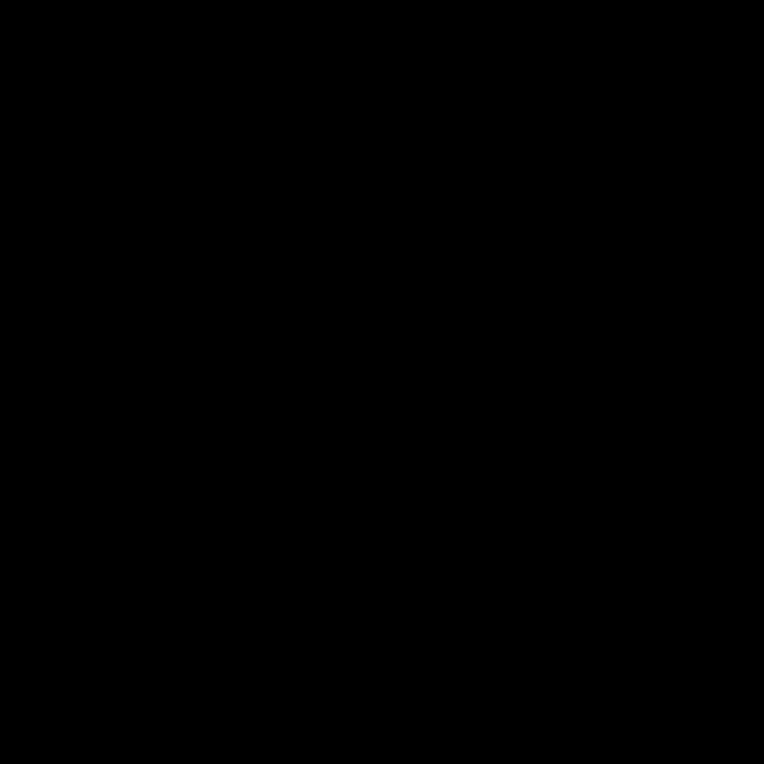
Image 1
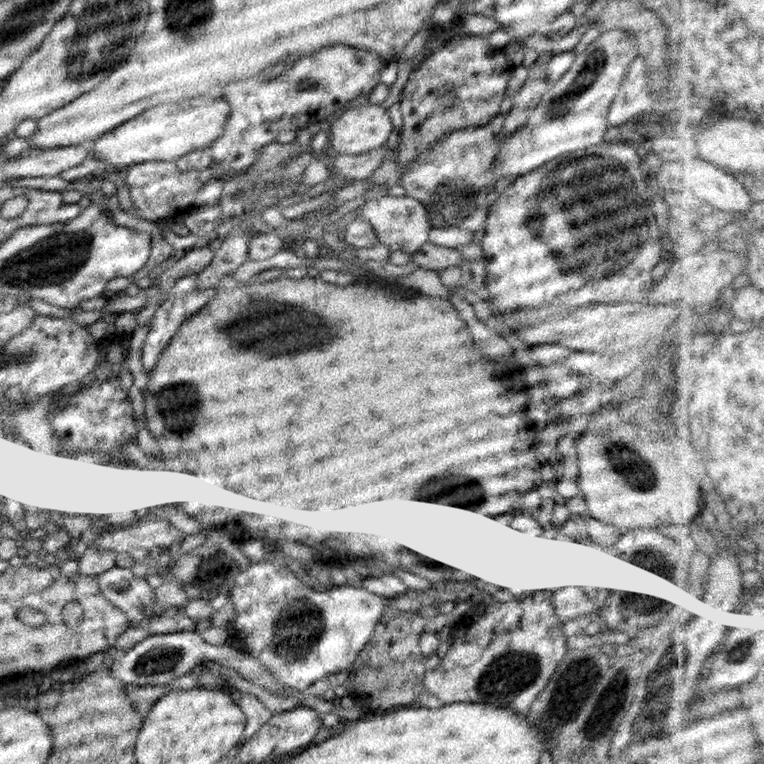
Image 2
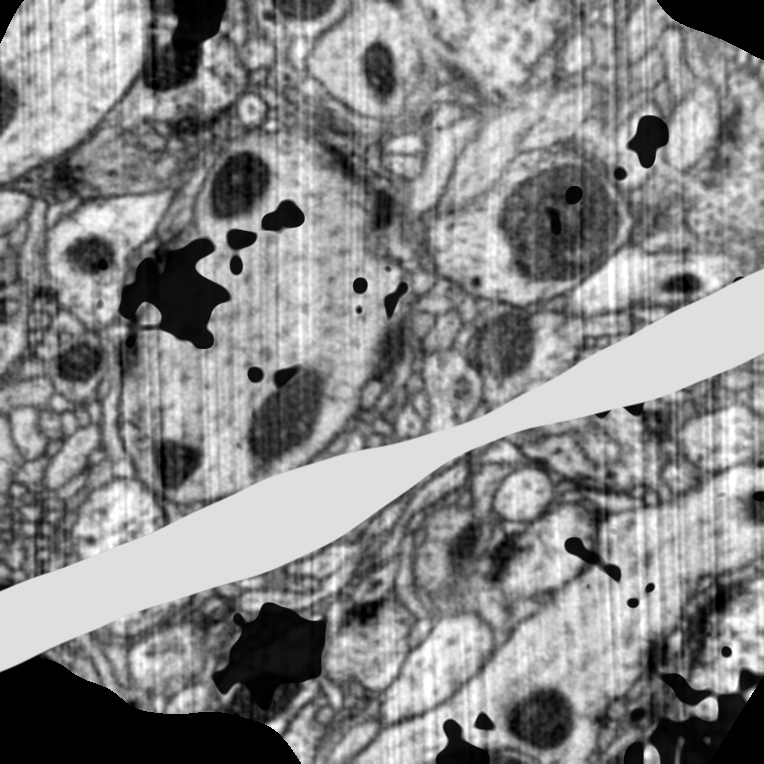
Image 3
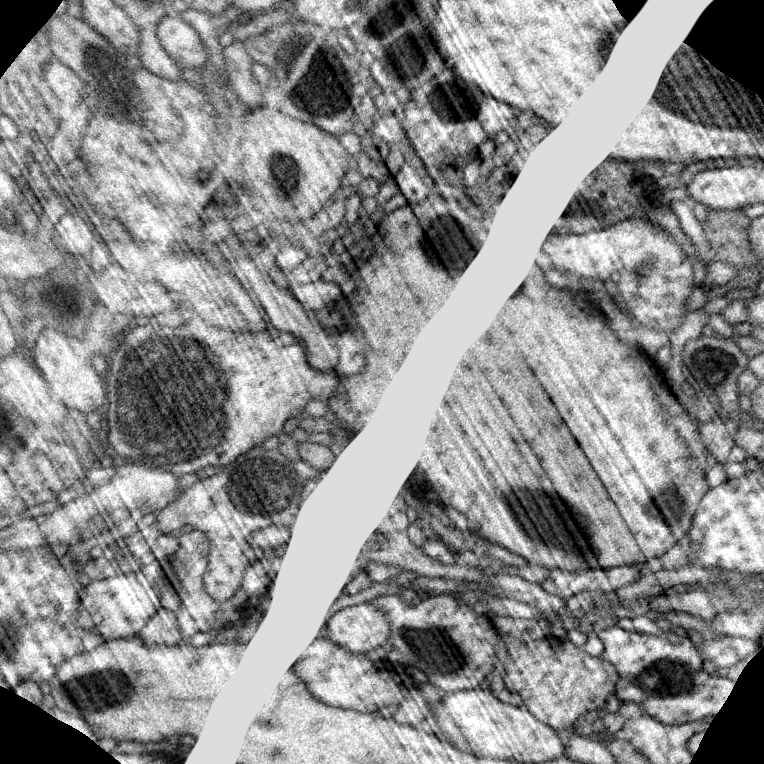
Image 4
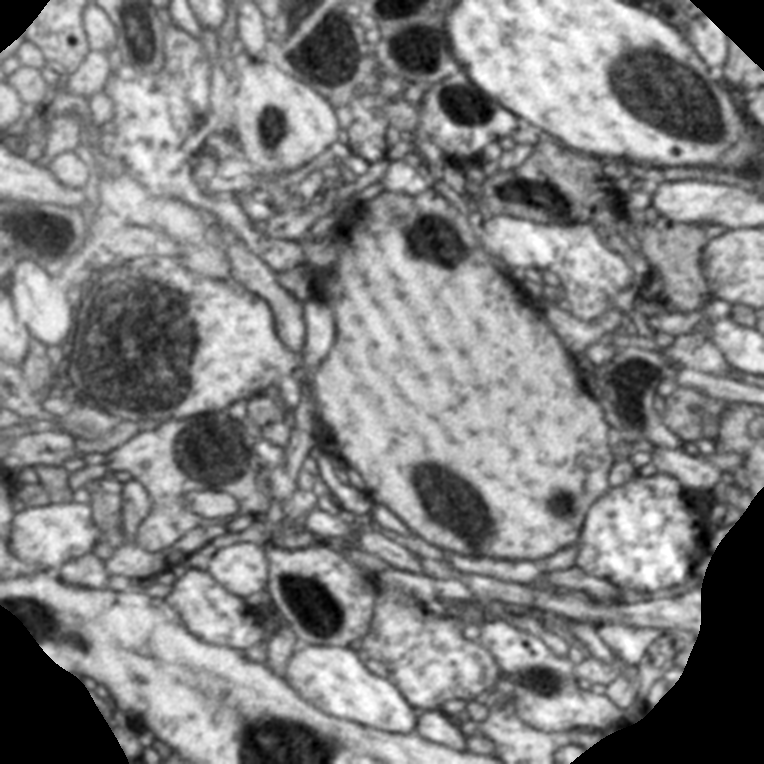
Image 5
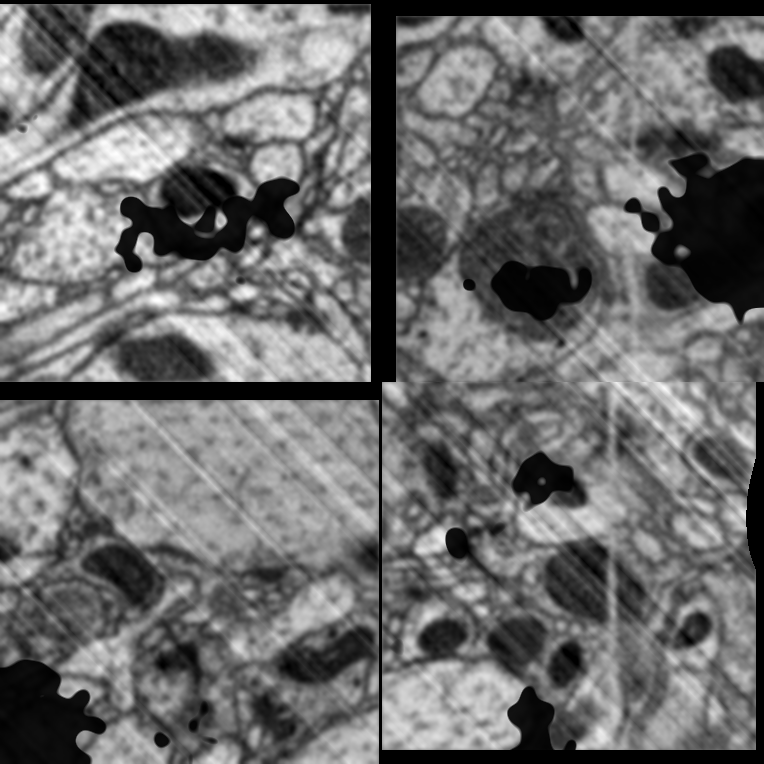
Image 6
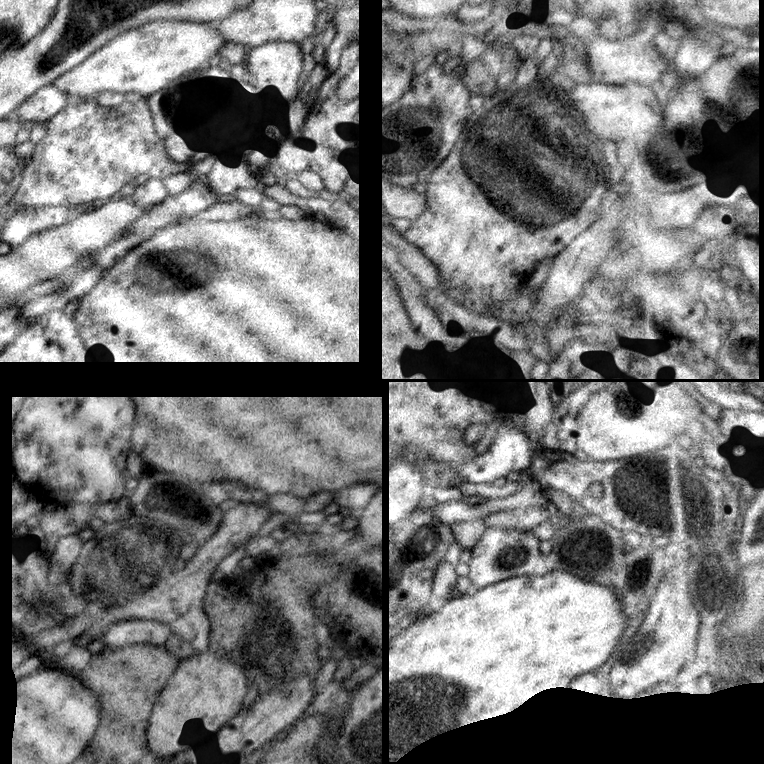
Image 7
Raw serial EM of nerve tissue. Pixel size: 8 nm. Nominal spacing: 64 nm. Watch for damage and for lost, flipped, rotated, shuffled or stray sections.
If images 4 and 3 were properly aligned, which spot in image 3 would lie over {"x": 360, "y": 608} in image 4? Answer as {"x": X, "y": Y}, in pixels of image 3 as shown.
{"x": 513, "y": 476}

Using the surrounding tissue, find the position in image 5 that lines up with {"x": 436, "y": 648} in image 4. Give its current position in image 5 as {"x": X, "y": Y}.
{"x": 311, "y": 600}

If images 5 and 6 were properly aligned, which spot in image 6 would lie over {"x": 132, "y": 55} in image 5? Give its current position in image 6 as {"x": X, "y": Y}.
{"x": 717, "y": 443}

